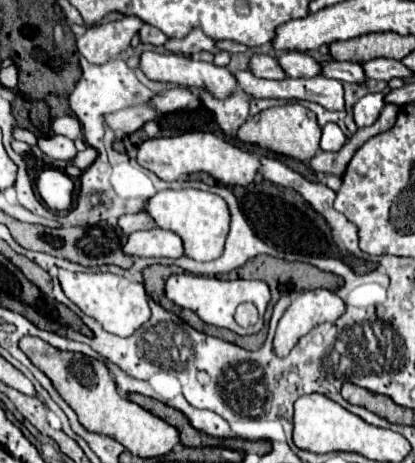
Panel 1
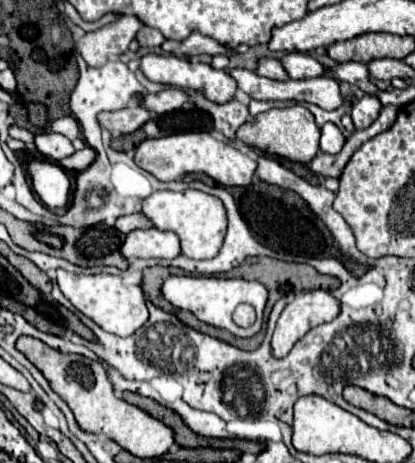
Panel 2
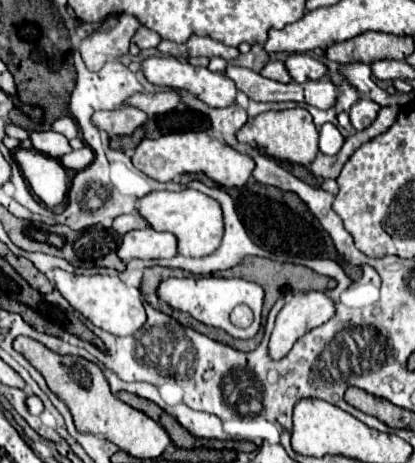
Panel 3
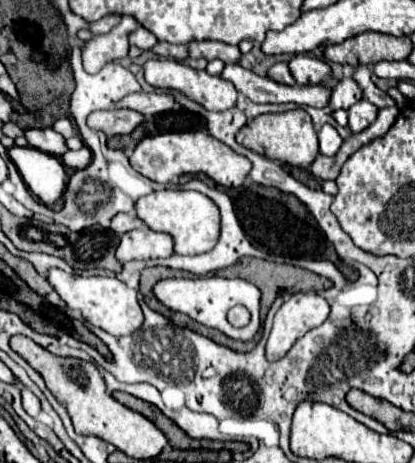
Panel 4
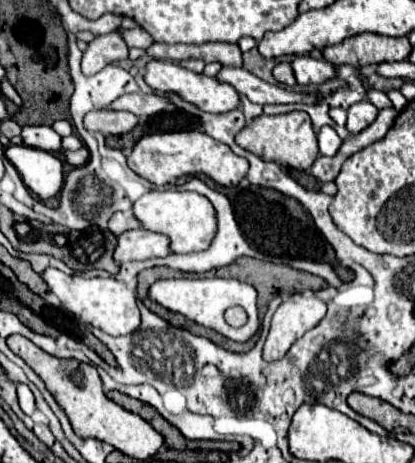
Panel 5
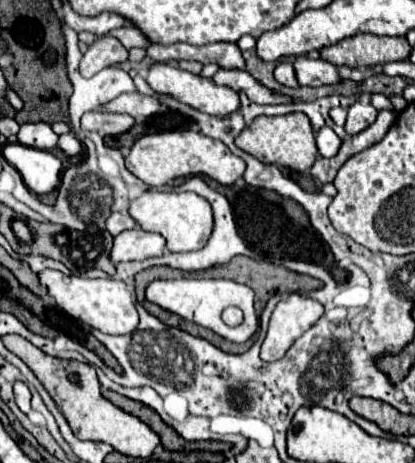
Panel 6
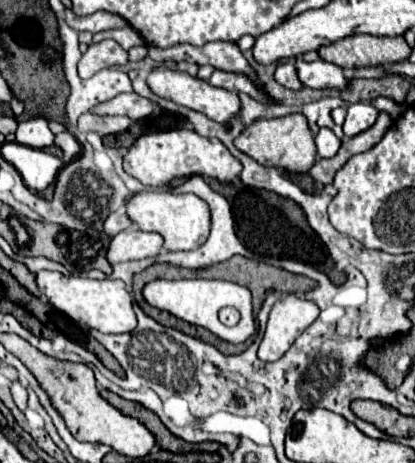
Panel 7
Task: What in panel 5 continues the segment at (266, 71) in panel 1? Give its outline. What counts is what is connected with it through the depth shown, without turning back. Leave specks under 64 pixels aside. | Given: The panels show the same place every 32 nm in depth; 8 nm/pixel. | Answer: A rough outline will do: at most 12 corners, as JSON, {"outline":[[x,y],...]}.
{"outline":[[280,62],[272,68],[276,82],[296,86],[290,64]]}

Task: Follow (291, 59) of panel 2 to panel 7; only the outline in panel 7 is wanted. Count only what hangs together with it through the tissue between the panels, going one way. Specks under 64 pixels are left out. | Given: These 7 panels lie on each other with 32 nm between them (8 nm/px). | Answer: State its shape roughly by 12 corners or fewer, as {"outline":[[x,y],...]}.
{"outline":[[326,60],[302,62],[296,72],[310,88],[346,88],[342,68]]}

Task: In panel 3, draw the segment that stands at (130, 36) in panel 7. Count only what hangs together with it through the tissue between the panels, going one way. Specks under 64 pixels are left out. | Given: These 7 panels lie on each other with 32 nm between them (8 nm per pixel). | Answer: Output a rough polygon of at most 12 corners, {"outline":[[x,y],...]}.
{"outline":[[140,26],[132,42],[140,48],[156,48],[162,38],[150,28]]}

